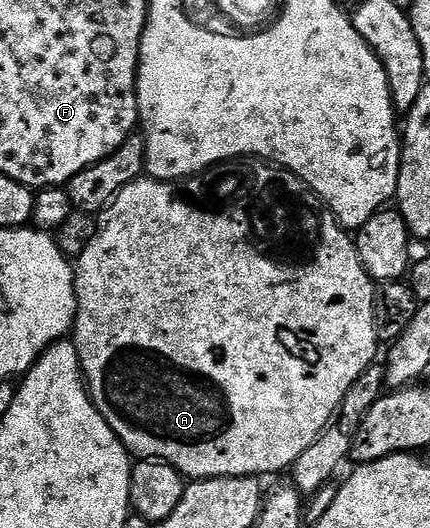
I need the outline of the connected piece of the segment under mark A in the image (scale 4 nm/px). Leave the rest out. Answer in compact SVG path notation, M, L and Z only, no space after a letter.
M262 159L251 163L251 167L243 167L235 179L231 175L223 175L227 179L227 203L223 203L223 211L219 215L203 215L203 211L191 211L187 203L179 203L171 191L167 191L167 185L160 185L158 181L153 181L146 177L133 180L129 185L125 185L119 194L112 199L107 210L98 216L95 236L89 241L89 245L79 256L74 264L75 268L75 326L73 328L73 342L79 350L79 365L83 368L83 378L87 385L87 390L91 392L91 400L95 402L95 408L105 417L107 424L117 433L117 437L126 445L128 452L132 456L142 457L147 461L162 461L170 467L176 467L180 475L188 480L197 479L224 479L230 475L242 475L244 477L264 477L270 471L286 472L309 447L319 439L319 435L334 420L339 406L343 403L345 393L367 372L368 367L376 362L375 350L381 347L377 333L373 329L373 297L375 296L376 284L370 275L361 265L359 254L355 248L354 238L344 228L340 227L335 216L320 203L314 191L302 183L293 172L285 170L278 165L272 165Z

